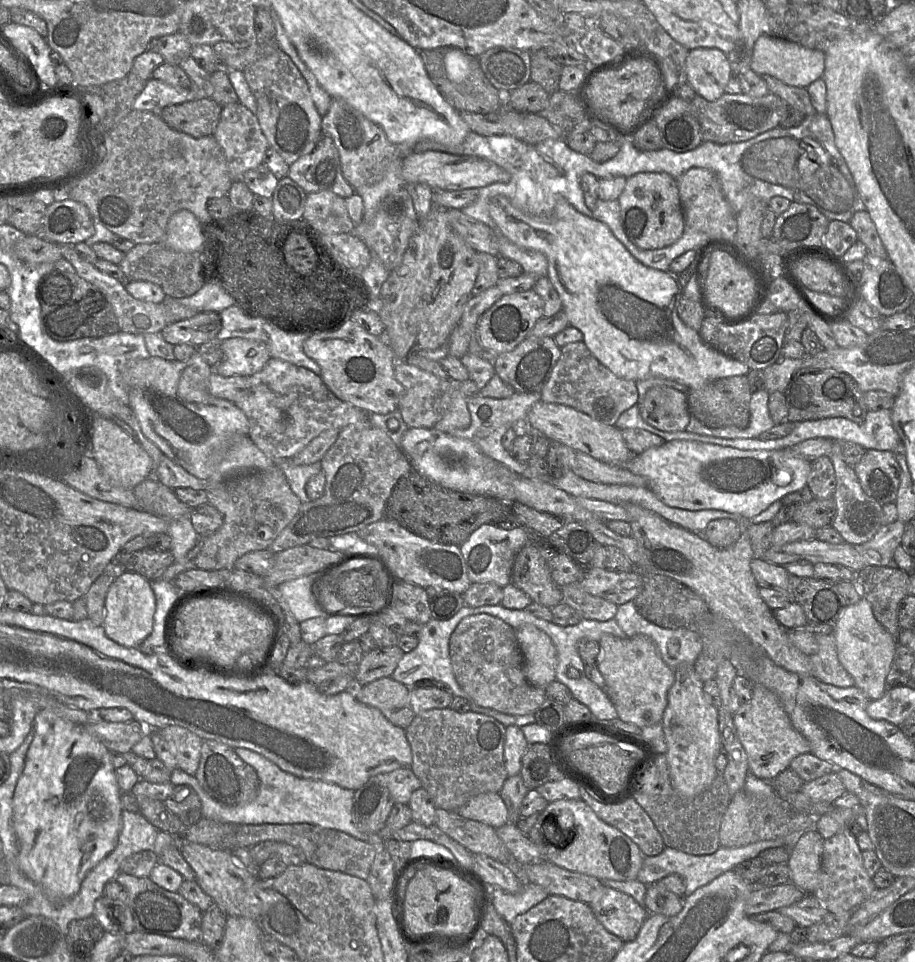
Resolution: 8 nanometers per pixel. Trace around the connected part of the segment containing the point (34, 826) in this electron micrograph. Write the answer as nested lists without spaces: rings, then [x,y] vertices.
[[[42,708],[39,709],[35,715],[33,729],[34,738],[28,748],[24,768],[18,779],[13,795],[13,825],[18,840],[18,863],[23,873],[42,887],[46,896],[55,901],[62,901],[76,895],[82,881],[89,871],[116,847],[122,828],[122,792],[117,783],[115,768],[110,758],[110,751],[95,739],[86,730],[85,726],[74,724],[61,718],[52,710]]]

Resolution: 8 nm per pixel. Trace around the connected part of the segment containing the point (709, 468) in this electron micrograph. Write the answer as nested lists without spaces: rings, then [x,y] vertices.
[[[673,440],[634,455],[625,467],[644,477],[666,505],[691,511],[716,509],[747,519],[807,485],[810,462],[791,450],[739,450],[697,441]]]

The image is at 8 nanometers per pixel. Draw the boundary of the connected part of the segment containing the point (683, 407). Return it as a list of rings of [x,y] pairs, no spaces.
[[[656,386],[647,391],[643,401],[637,403],[642,419],[652,427],[665,432],[685,431],[690,421],[687,396],[667,386]]]

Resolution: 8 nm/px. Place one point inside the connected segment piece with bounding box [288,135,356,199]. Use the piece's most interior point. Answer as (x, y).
(319, 170)

